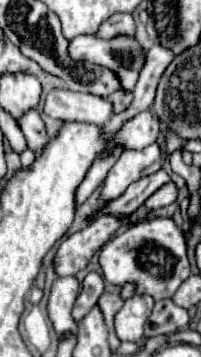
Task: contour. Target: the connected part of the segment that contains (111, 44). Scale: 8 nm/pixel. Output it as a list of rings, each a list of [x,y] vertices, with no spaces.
[[[79,35],[69,41],[67,53],[75,61],[91,61],[121,75],[121,87],[133,89],[143,67],[145,55],[135,39],[99,39],[95,35]]]

